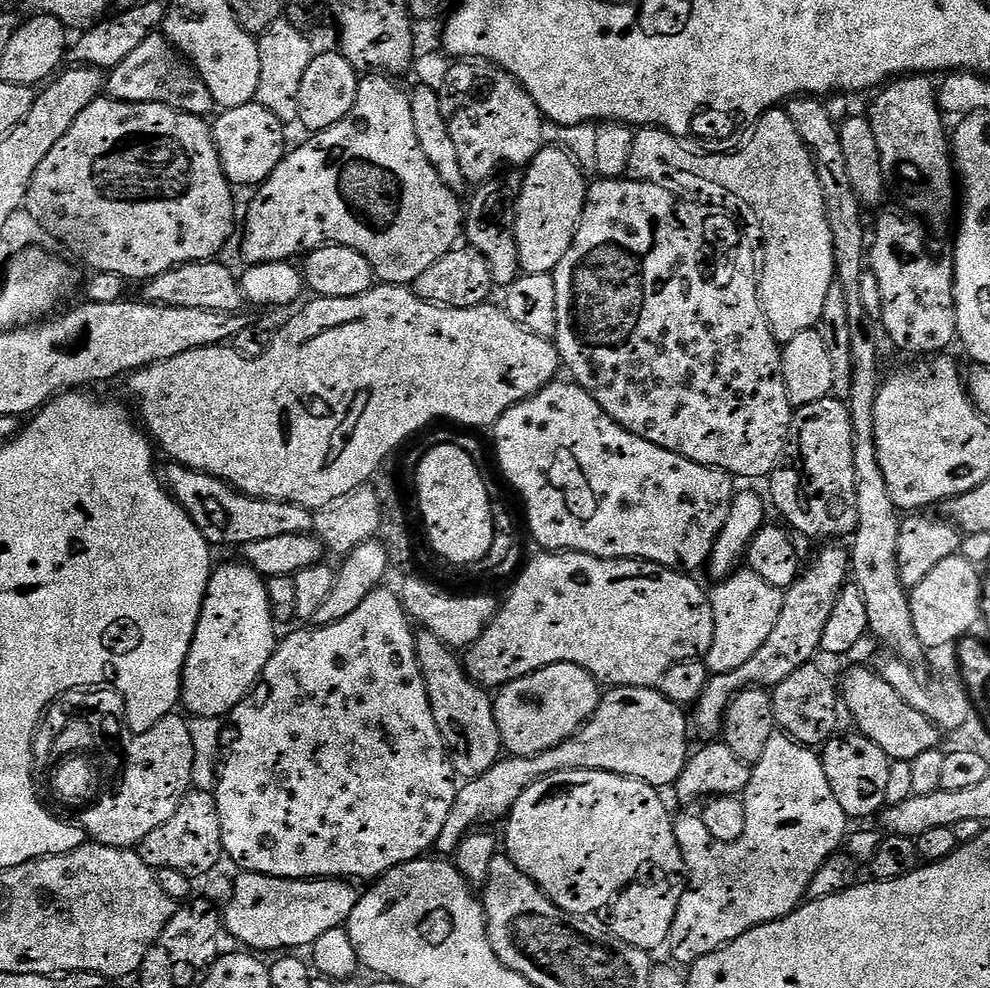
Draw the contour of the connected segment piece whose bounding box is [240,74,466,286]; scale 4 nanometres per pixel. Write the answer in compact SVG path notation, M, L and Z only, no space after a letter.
M387 74L365 75L360 81L358 98L354 102L350 114L346 114L346 118L342 118L342 122L330 126L325 132L309 135L307 137L309 140L305 144L298 145L296 149L293 147L285 155L283 162L270 174L270 178L266 178L264 183L255 189L256 197L249 202L248 217L244 220L244 241L240 244L240 252L244 255L243 263L245 265L265 264L279 260L291 261L296 258L292 256L298 255L297 257L299 257L301 254L313 252L315 248L323 248L326 244L341 244L361 252L372 263L377 277L383 283L412 286L424 271L430 270L430 266L434 266L434 262L438 262L438 258L442 258L457 247L459 240L456 239L461 239L464 230L465 205L462 200L460 204L461 197L452 192L450 186L446 186L446 182L442 182L442 178L438 178L434 166L430 166L430 162L426 162L426 154L422 154L422 146L418 146L418 134L414 130L414 118L410 114L410 95L407 91L403 92L396 84L399 83Z

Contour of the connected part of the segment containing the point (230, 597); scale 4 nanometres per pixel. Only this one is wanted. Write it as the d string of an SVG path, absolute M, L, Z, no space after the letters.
M246 562L224 564L215 569L204 595L204 605L198 618L196 633L184 663L184 687L182 689L183 707L189 708L192 716L224 718L229 712L248 697L263 676L270 658L276 652L278 625L272 617L272 603L268 597L265 577Z

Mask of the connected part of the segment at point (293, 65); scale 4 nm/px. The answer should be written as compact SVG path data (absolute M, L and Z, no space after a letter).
M281 18L259 37L260 73L258 74L258 90L255 103L266 106L270 114L285 122L295 121L298 117L298 89L302 87L302 77L306 74L306 66L310 66L314 55L312 44L308 41L309 33Z

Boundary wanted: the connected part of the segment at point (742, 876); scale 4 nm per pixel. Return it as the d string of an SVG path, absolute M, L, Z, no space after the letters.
M775 731L770 738L770 742L766 742L766 750L762 750L762 758L755 761L752 768L752 777L748 783L748 789L742 793L744 801L744 809L746 810L746 830L742 834L742 838L738 838L729 844L720 844L718 838L714 838L714 834L710 834L710 830L706 830L703 819L699 815L684 816L675 821L676 837L678 838L678 846L680 853L684 859L684 870L686 873L686 887L684 897L678 906L678 914L674 918L674 926L668 935L667 947L672 948L671 959L680 966L691 966L694 962L698 962L698 958L702 958L706 954L710 954L714 950L724 948L730 942L734 942L734 938L742 938L742 934L746 934L750 930L754 930L763 924L769 924L775 920L781 920L784 916L789 916L794 909L799 908L805 903L808 895L808 887L810 882L814 882L814 874L818 874L818 870L835 852L841 851L842 845L845 843L846 837L849 835L850 817L844 813L842 806L838 806L838 798L834 798L834 790L830 790L830 782L826 782L826 770L822 766L820 756L817 755L809 745L799 744L797 740L782 731Z

